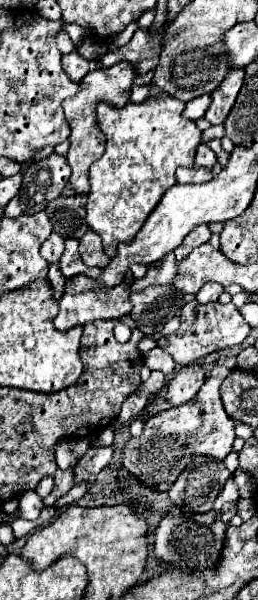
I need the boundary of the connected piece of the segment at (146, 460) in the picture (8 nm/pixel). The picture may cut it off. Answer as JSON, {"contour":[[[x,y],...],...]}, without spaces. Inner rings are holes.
{"contour":[[[216,365],[212,375],[202,385],[200,393],[178,407],[152,415],[144,423],[144,431],[140,437],[134,437],[134,447],[130,447],[130,439],[122,449],[122,465],[138,477],[146,487],[156,491],[168,491],[176,477],[192,463],[196,455],[208,455],[214,459],[224,459],[232,451],[234,443],[234,421],[226,415],[224,405],[220,401],[220,385],[226,379],[230,369],[224,365]]]}

